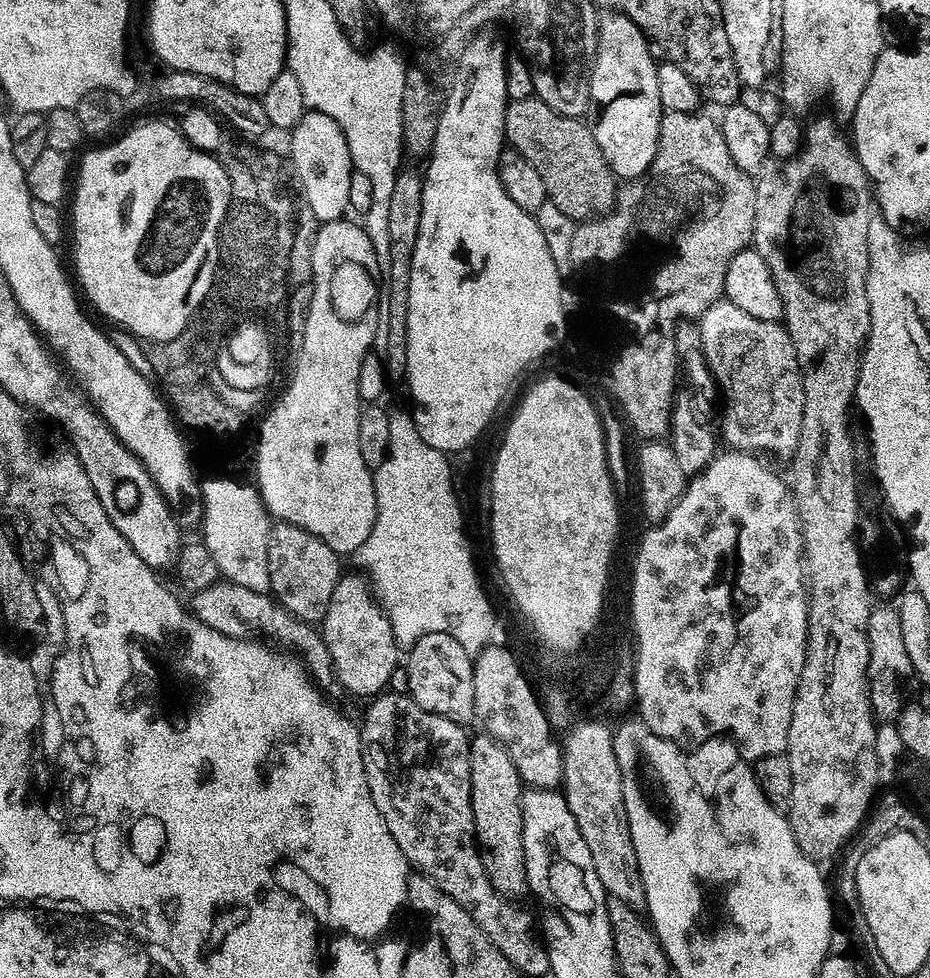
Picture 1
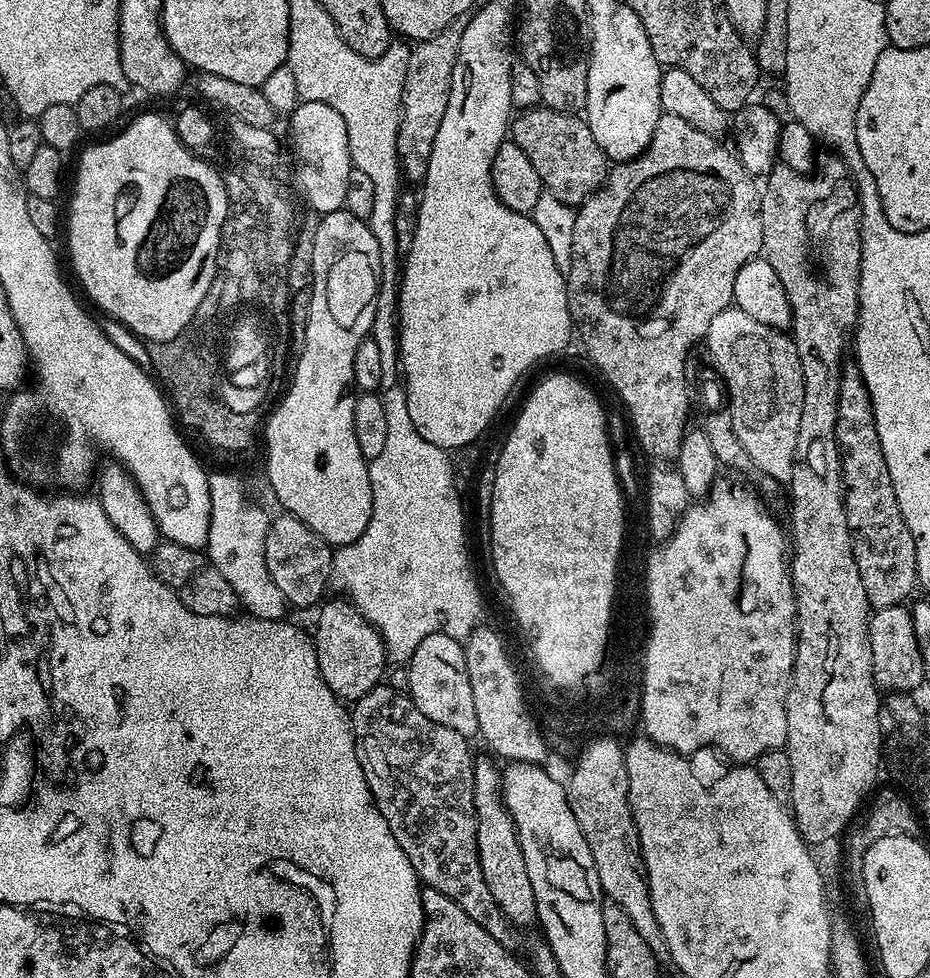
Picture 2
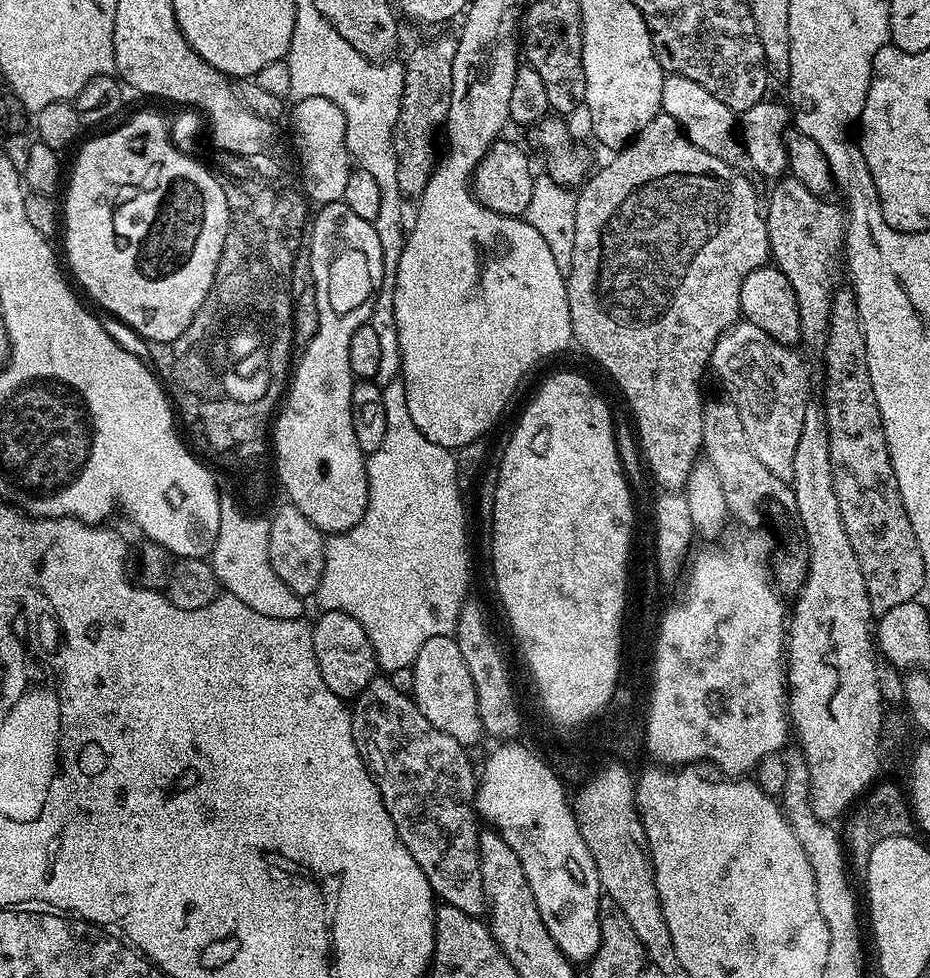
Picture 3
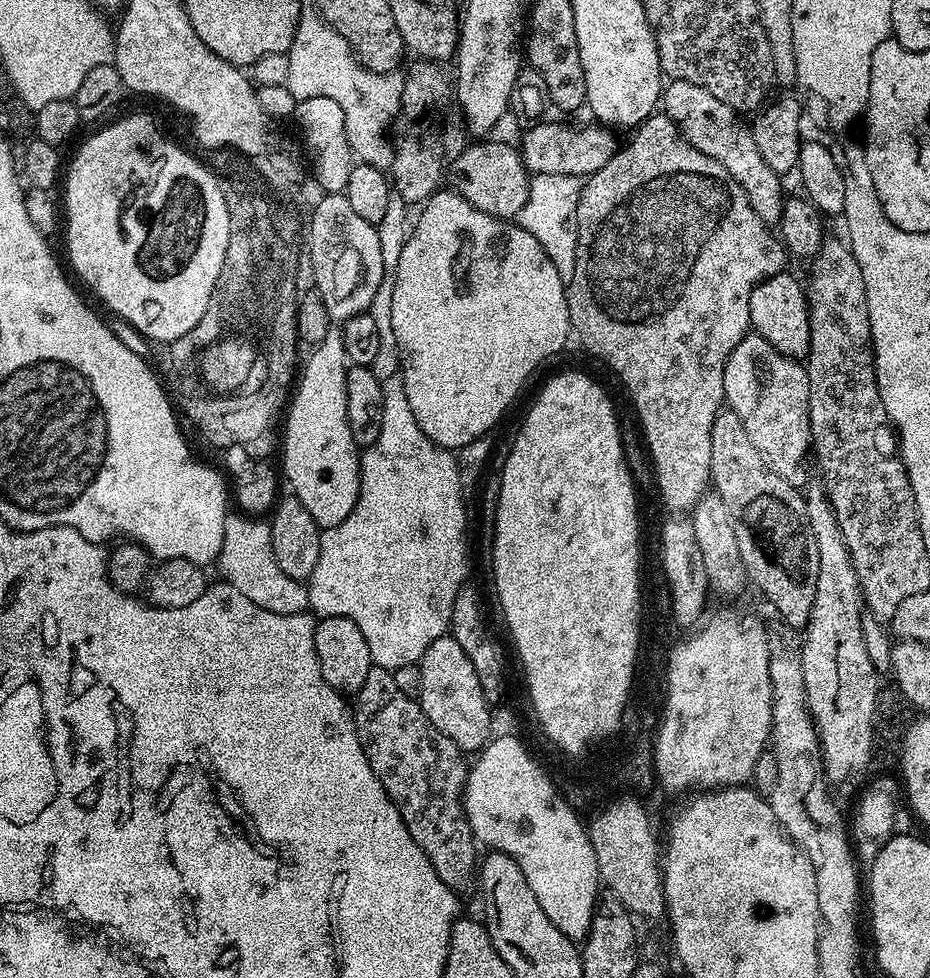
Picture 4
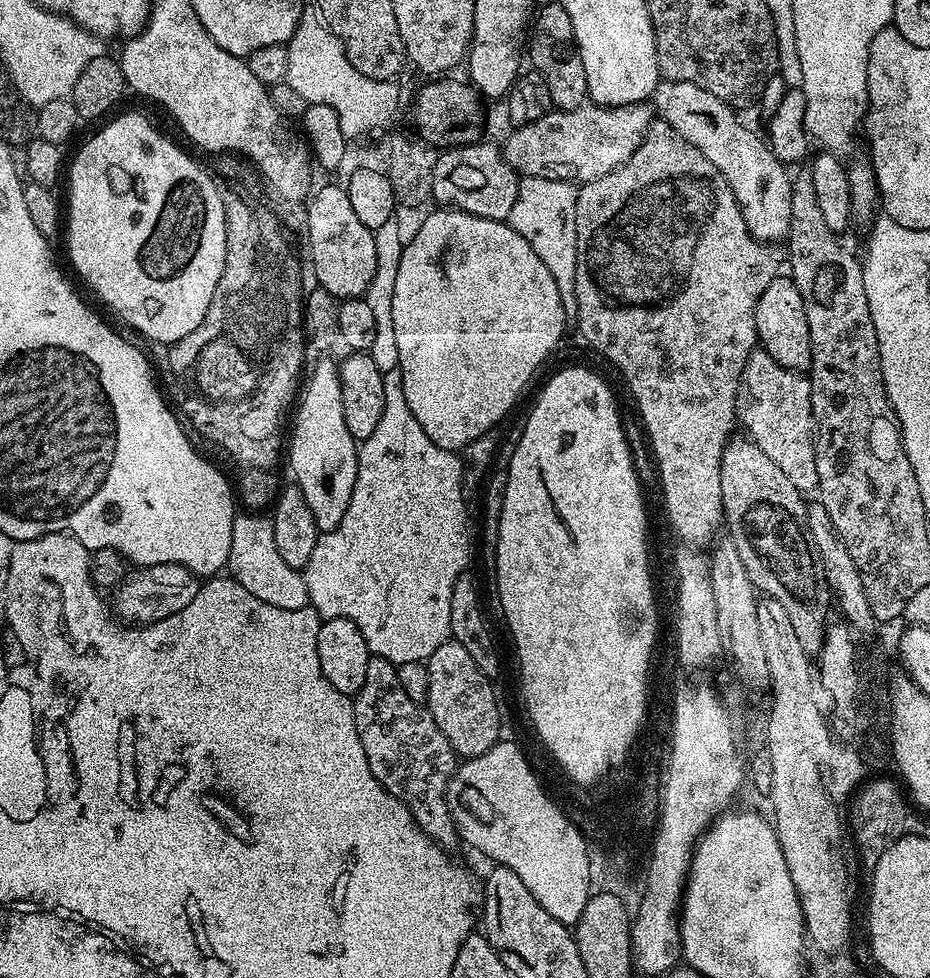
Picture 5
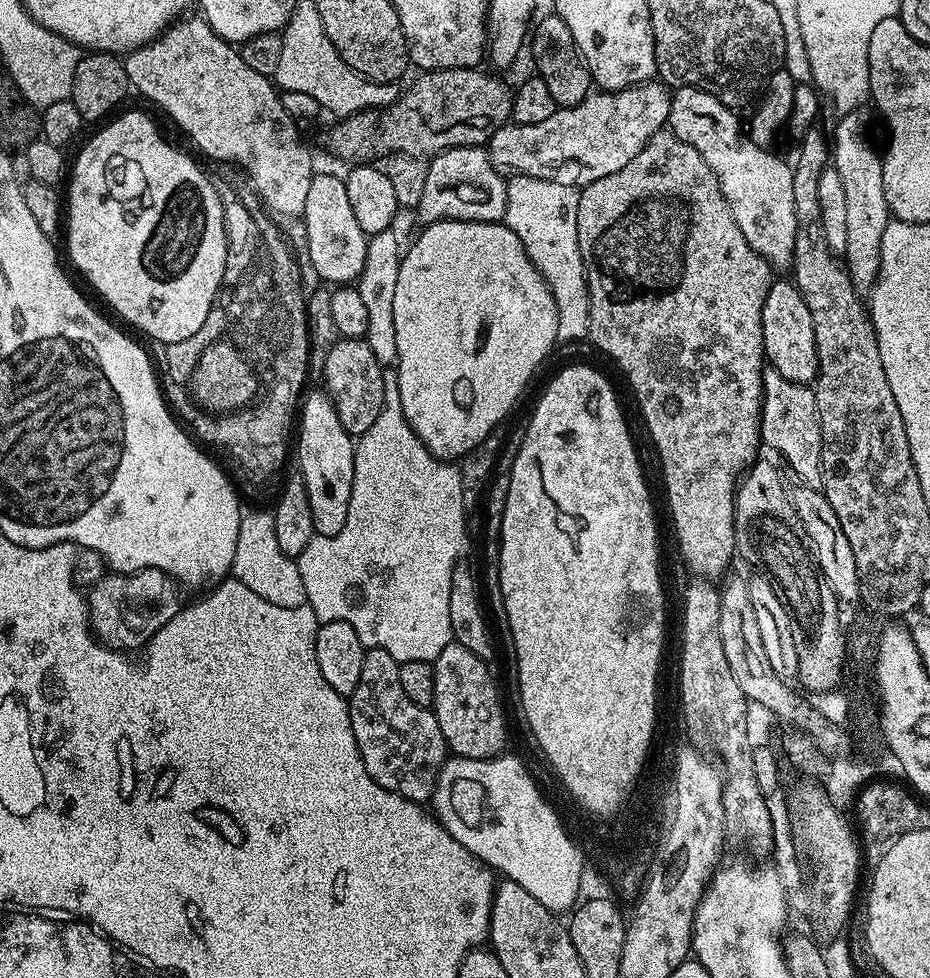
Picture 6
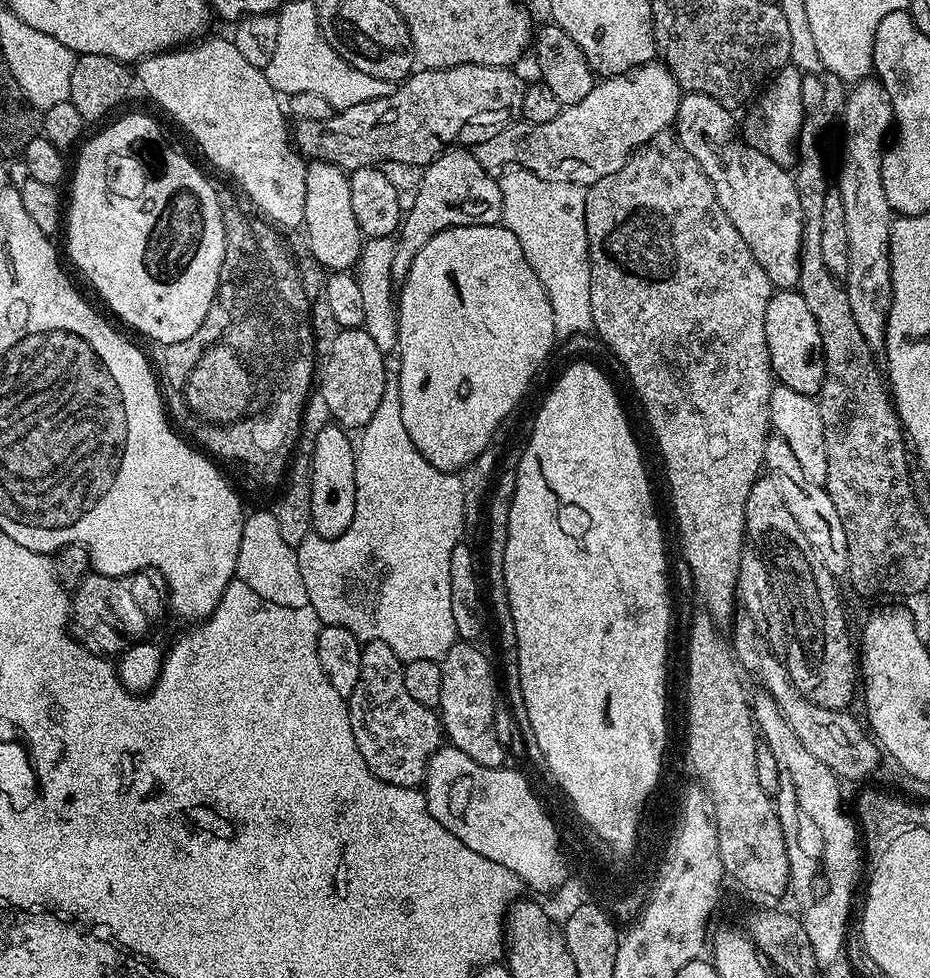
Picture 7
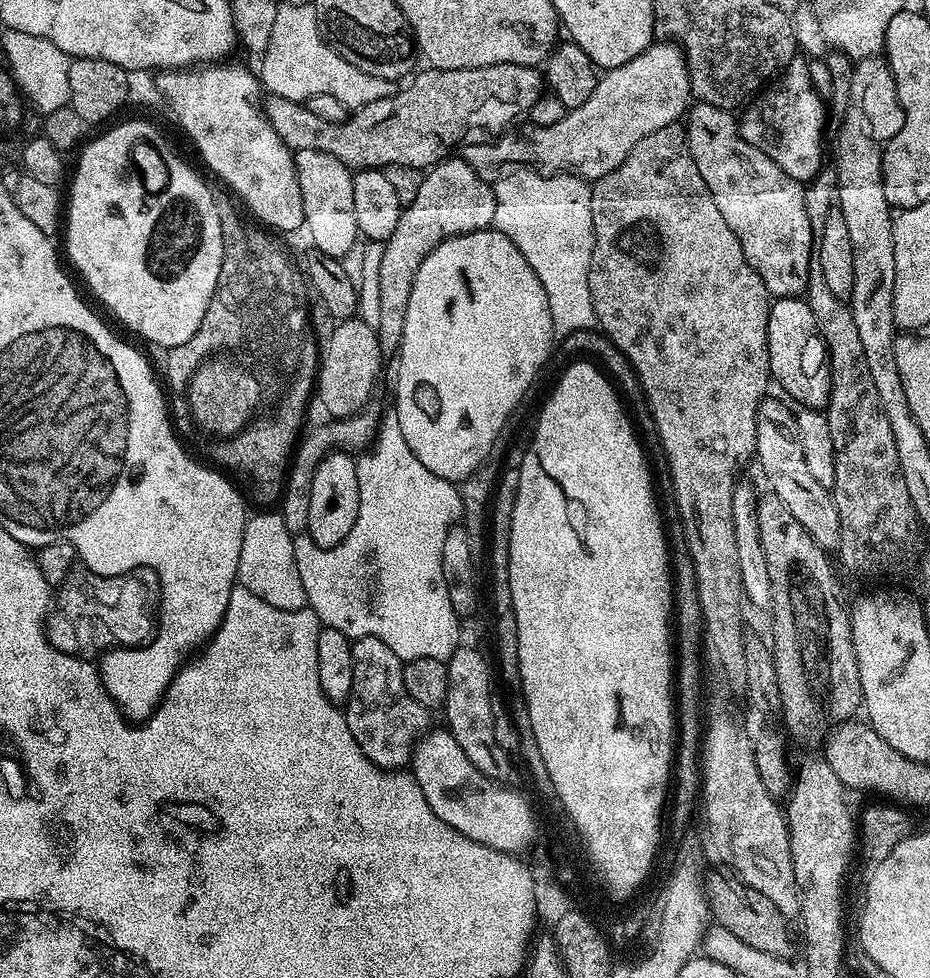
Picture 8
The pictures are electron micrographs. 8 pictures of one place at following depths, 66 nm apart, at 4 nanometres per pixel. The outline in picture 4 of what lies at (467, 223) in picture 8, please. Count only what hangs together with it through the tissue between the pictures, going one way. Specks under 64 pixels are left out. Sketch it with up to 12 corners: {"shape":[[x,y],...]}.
{"shape":[[500,140],[451,161],[455,191],[500,220],[519,217],[530,173]]}

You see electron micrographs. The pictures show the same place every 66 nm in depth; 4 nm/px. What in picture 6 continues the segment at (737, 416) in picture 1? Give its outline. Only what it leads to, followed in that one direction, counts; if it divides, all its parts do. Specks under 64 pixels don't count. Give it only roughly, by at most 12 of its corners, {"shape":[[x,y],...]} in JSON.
{"shape":[[764,369],[760,434],[820,488],[816,393]]}

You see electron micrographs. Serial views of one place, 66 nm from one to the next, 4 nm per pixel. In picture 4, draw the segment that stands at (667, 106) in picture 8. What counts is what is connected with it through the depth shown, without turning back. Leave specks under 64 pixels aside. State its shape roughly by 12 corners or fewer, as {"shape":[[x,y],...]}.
{"shape":[[536,122],[518,143],[532,174],[587,178],[618,141],[607,127]]}

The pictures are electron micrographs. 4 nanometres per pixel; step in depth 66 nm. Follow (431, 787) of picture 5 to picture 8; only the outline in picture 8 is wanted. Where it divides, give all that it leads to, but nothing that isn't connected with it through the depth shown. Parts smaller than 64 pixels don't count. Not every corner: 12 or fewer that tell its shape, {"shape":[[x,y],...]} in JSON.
{"shape":[[352,640],[343,713],[374,766],[407,769],[429,709],[407,693],[405,661]]}

